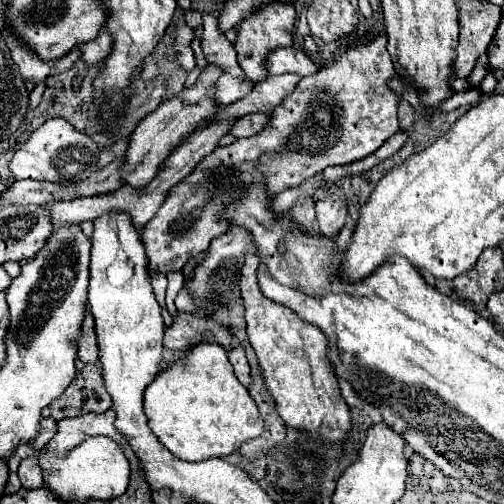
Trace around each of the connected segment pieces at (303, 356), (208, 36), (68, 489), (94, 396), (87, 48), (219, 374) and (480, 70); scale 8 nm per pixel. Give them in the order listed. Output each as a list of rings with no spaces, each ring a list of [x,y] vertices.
[[[255,253],[247,255],[241,269],[241,297],[245,305],[247,337],[255,349],[265,389],[273,397],[275,411],[283,419],[285,427],[307,431],[311,437],[317,437],[327,445],[339,445],[351,431],[353,421],[349,407],[339,393],[331,363],[325,357],[327,337],[319,327],[299,319],[291,309],[261,293],[257,285],[257,263],[259,259]]]
[[[203,15],[203,35],[201,35],[201,49],[207,59],[207,63],[219,65],[225,73],[239,79],[244,79],[244,72],[237,62],[235,47],[225,39],[225,35],[219,31],[219,21],[211,15]]]
[[[89,437],[85,439],[79,447],[71,449],[67,457],[55,457],[47,455],[43,449],[39,449],[37,459],[43,467],[43,479],[49,485],[49,489],[61,499],[77,499],[77,501],[87,501],[89,497],[95,499],[113,499],[125,493],[127,483],[129,483],[129,463],[115,441],[109,437]]]
[[[79,359],[75,361],[75,367],[75,381],[71,381],[63,395],[49,405],[51,417],[55,421],[81,417],[87,413],[103,413],[111,407],[111,397],[107,397],[107,391],[103,389],[101,367],[81,363]]]
[[[101,31],[95,41],[89,41],[85,45],[81,45],[81,53],[83,53],[81,59],[87,65],[103,61],[111,53],[111,35],[107,31]]]
[[[201,341],[193,345],[183,359],[171,363],[163,369],[155,381],[151,381],[143,393],[143,411],[149,417],[149,427],[159,437],[159,441],[179,459],[203,461],[209,457],[227,457],[235,453],[241,443],[255,439],[263,433],[263,417],[249,391],[237,381],[233,367],[227,359],[227,351],[219,343]]]
[[[483,55],[483,57],[479,57],[479,61],[477,61],[477,65],[475,65],[475,69],[471,71],[471,75],[467,77],[471,83],[479,83],[485,75],[487,75],[487,69],[485,69],[485,63],[487,63],[487,57]]]

